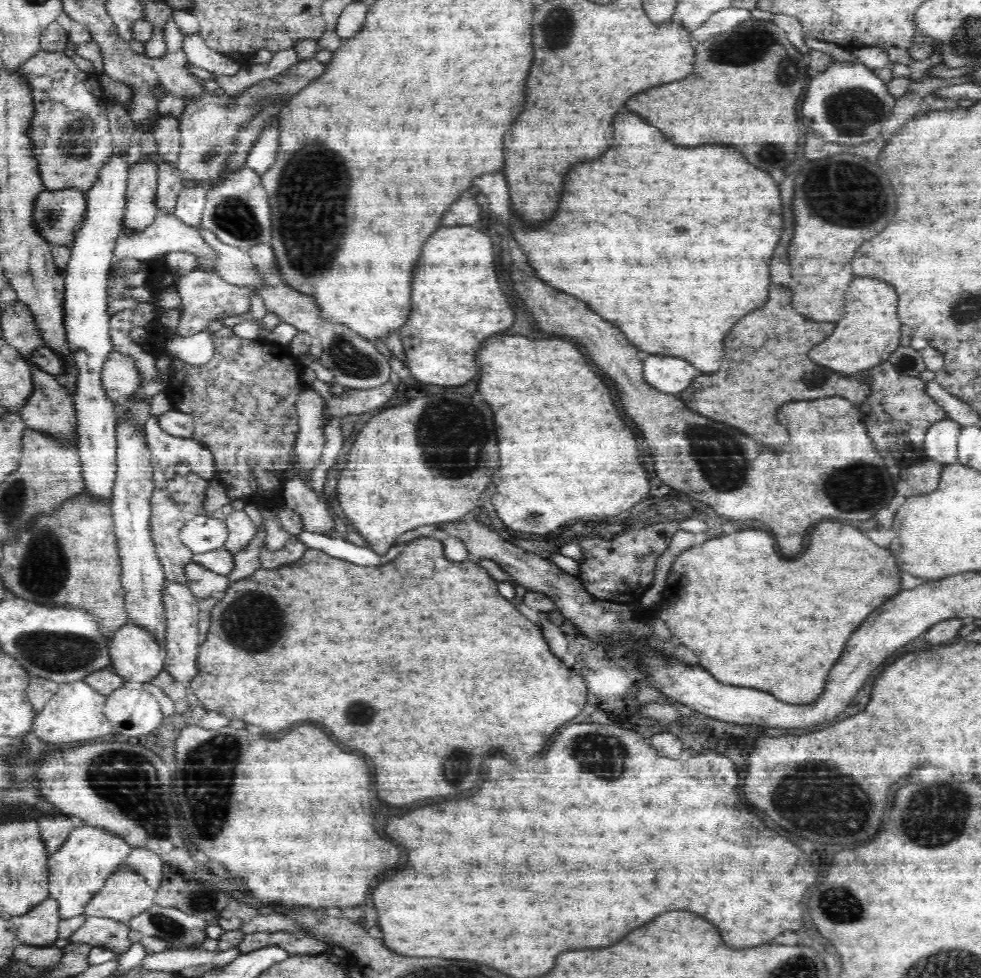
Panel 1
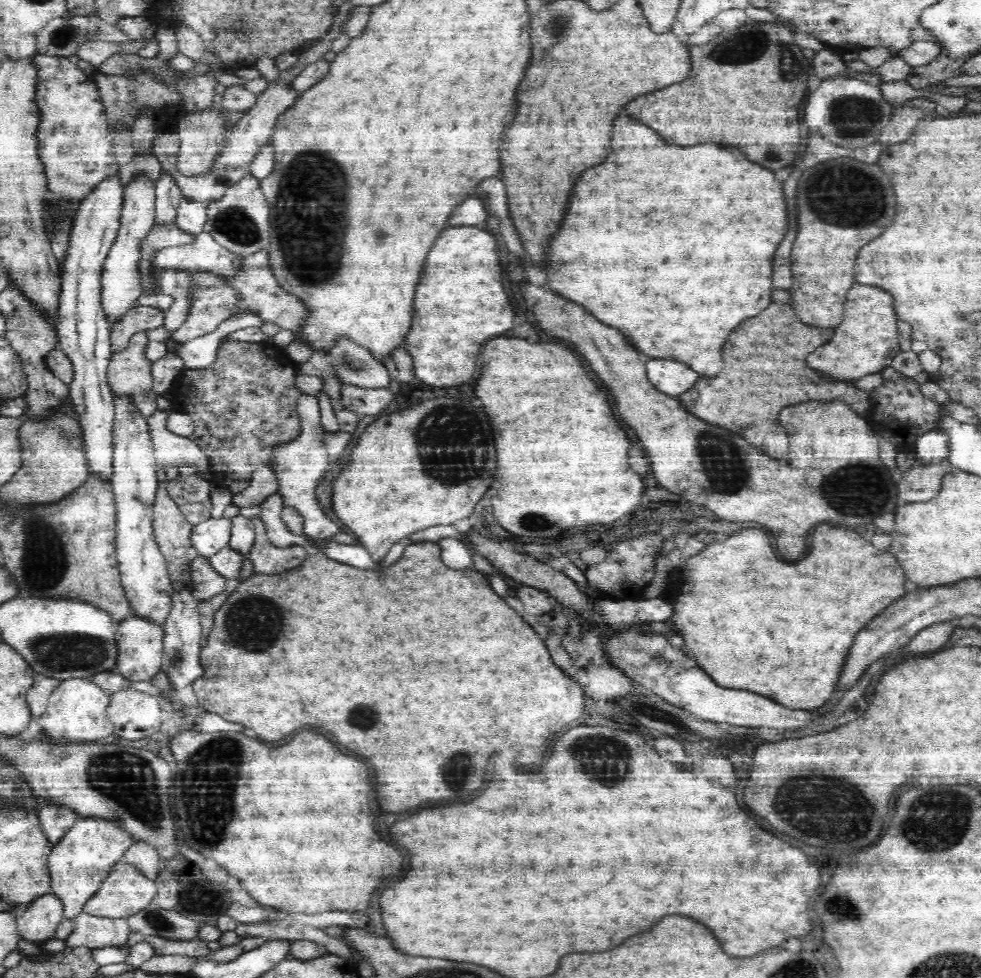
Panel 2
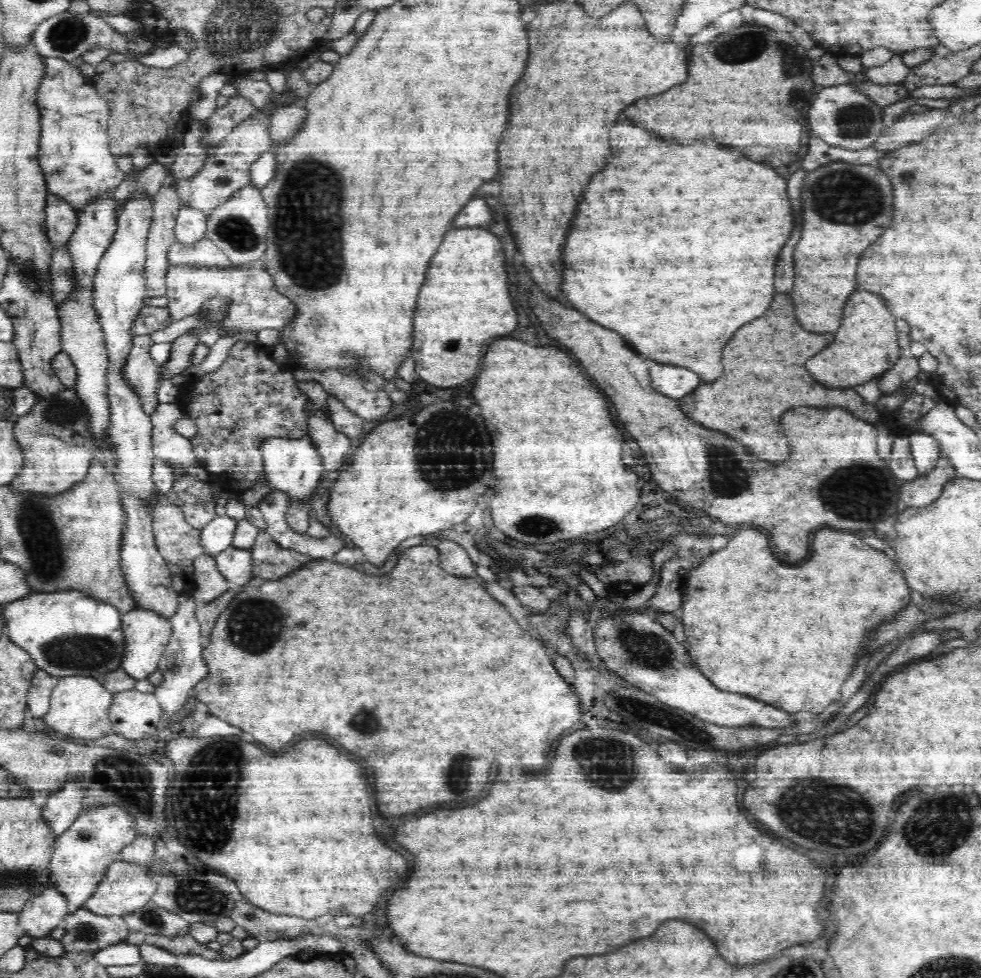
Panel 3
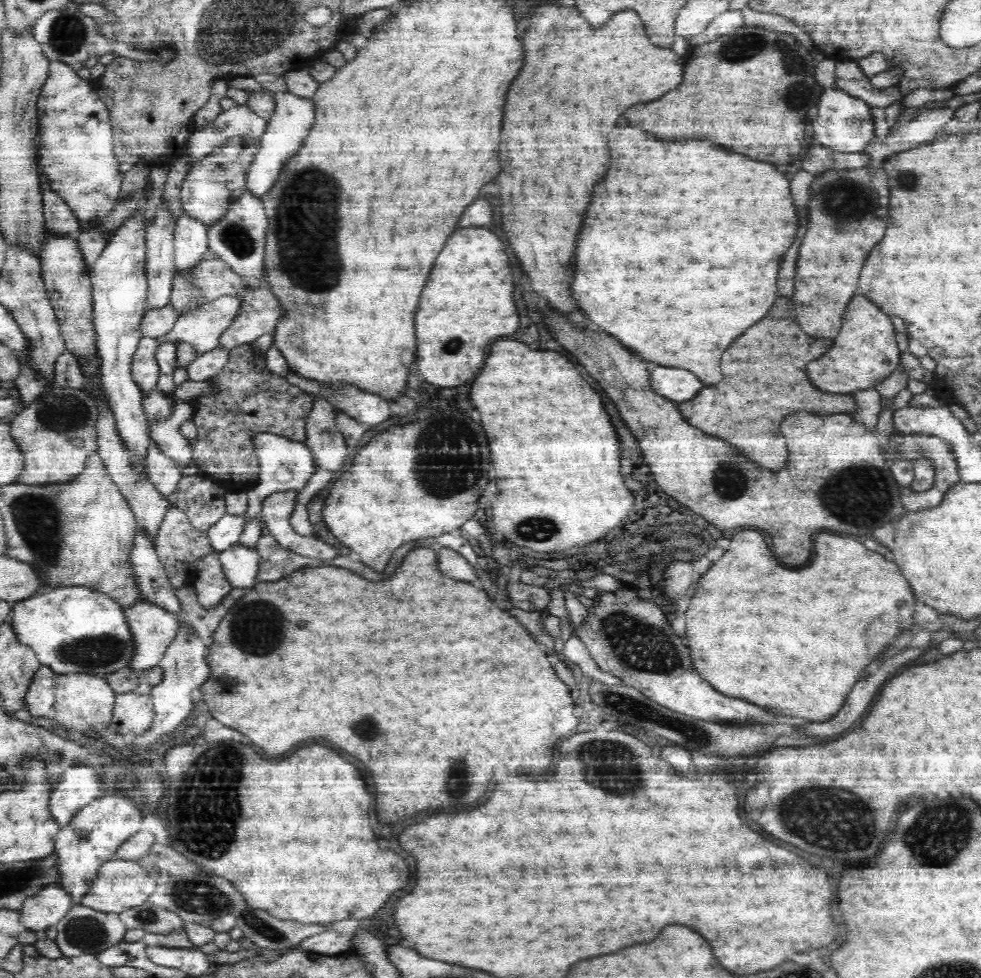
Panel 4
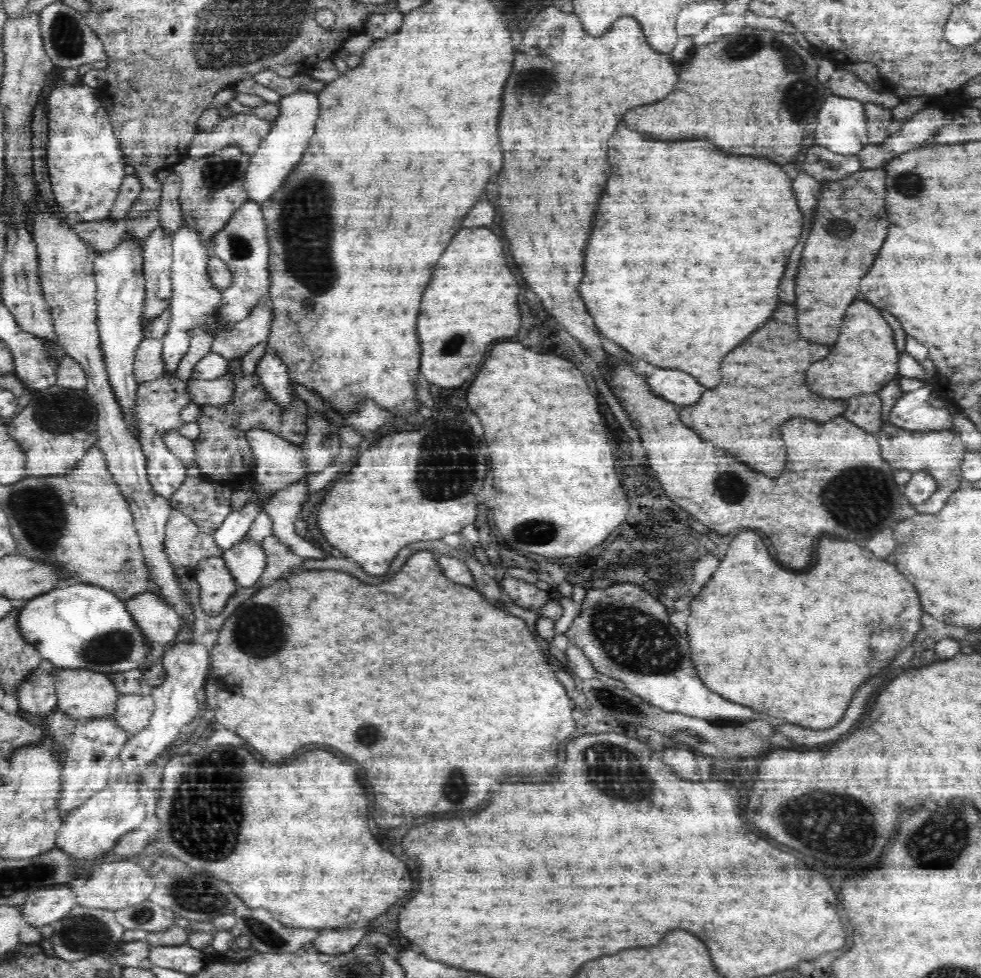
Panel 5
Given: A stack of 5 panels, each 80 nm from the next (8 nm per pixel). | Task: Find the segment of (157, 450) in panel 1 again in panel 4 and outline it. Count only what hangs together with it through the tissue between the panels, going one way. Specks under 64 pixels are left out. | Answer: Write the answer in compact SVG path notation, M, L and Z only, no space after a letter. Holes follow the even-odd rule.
M174 401L166 416L156 416L151 422L151 443L176 466L194 465L190 441L179 431L182 422L192 418L190 403Z

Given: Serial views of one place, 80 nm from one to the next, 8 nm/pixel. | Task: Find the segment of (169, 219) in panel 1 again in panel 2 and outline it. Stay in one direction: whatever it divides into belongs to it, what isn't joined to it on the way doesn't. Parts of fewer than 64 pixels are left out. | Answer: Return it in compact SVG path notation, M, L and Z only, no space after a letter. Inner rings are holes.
M175 220L174 222L155 222L140 242L138 253L150 258L166 248L194 246L198 240L195 232L187 232Z

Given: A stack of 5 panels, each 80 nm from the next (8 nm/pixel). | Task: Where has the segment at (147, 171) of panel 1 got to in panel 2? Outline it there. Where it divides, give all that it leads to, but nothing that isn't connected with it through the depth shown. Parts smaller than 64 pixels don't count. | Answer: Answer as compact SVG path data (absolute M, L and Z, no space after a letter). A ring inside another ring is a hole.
M149 172L132 174L125 186L125 201L122 211L121 225L118 231L118 240L108 255L103 276L103 307L107 312L108 320L112 321L132 308L134 300L143 289L138 283L136 275L136 262L141 256L138 253L140 242L146 233L155 224L155 180Z

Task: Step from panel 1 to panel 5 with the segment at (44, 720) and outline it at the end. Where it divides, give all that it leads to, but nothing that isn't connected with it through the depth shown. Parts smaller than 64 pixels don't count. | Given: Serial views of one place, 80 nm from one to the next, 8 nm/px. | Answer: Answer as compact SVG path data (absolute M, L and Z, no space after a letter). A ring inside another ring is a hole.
M88 670L62 671L56 673L55 691L57 694L56 710L69 720L69 724L91 723L94 720L110 720L117 704L119 692L105 674Z

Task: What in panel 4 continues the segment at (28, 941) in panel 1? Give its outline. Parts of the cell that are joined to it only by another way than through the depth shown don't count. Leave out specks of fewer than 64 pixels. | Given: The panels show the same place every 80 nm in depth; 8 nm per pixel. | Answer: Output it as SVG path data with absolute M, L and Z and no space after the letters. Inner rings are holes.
M58 884L48 885L28 897L20 910L25 931L42 936L48 928L58 925L70 910L70 895Z

